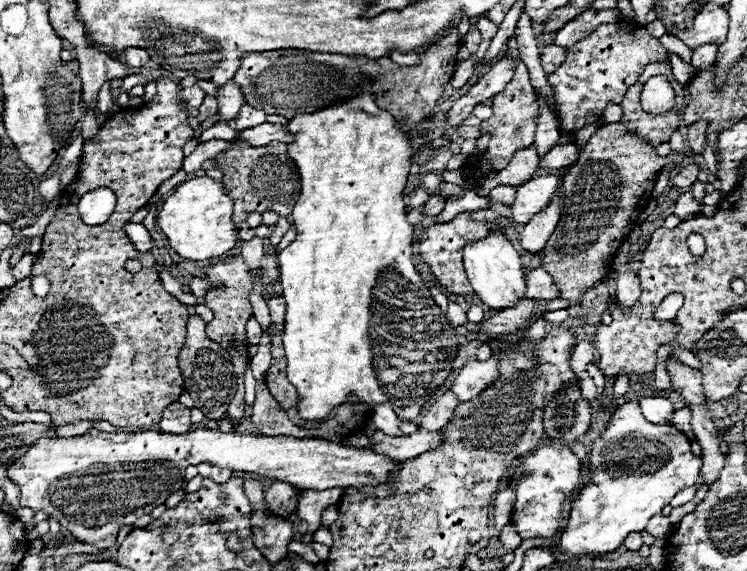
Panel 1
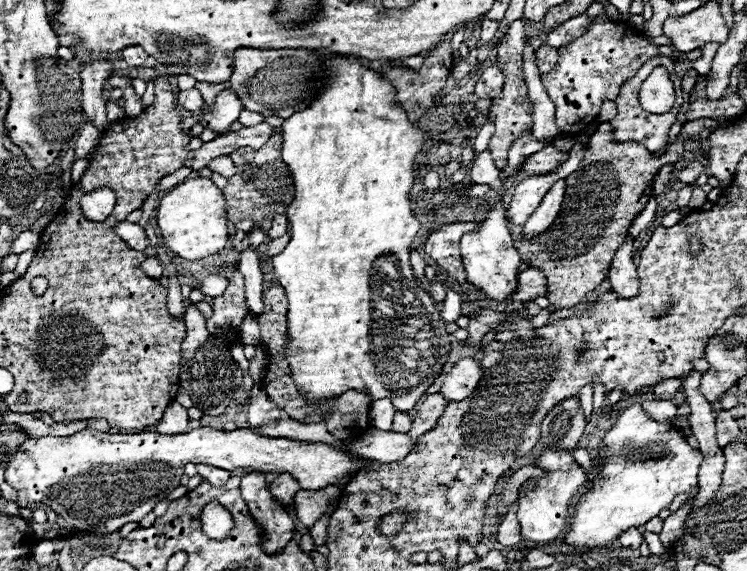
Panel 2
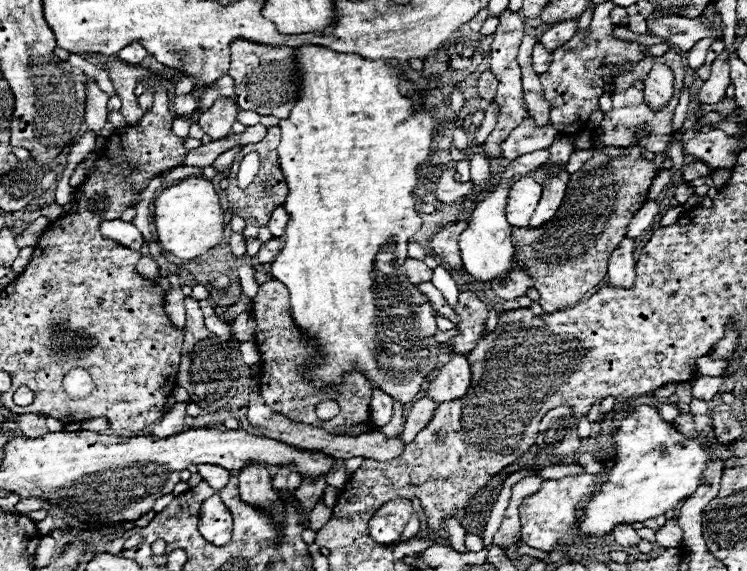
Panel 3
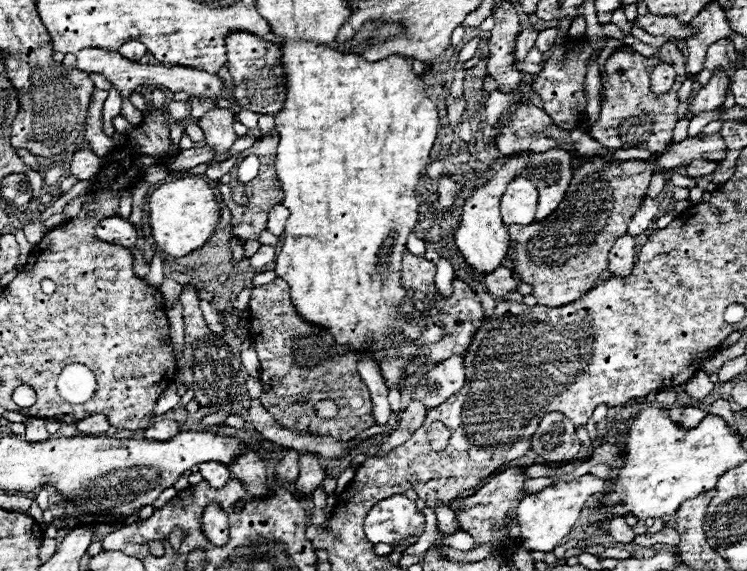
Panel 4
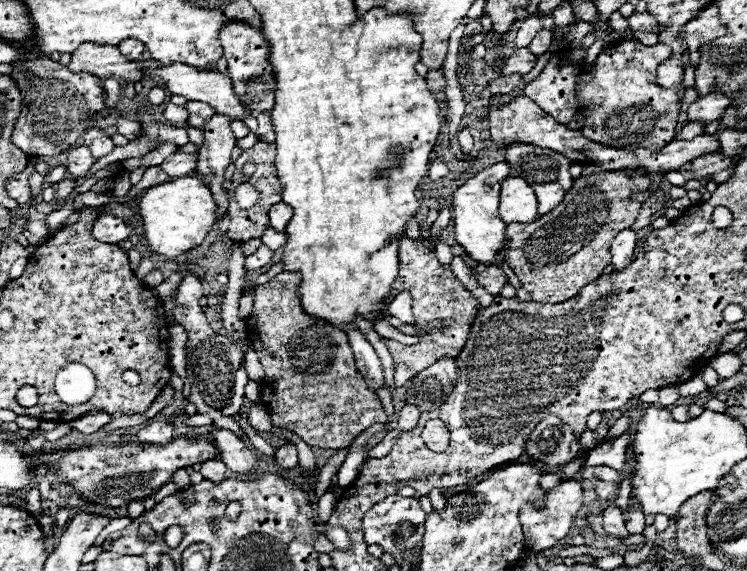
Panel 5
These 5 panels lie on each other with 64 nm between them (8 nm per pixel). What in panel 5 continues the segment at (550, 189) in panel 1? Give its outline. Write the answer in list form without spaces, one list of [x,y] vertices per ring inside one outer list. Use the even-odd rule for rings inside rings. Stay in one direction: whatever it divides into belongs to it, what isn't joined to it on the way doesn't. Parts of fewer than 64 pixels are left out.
[[[506,178],[500,192],[500,218],[506,224],[530,224],[538,218],[536,194],[524,178]]]

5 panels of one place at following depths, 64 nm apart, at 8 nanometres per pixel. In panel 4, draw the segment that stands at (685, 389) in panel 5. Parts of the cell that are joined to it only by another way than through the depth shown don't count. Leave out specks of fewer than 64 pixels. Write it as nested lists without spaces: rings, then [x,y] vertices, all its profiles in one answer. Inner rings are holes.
[[[696,374],[696,376],[692,376],[692,380],[688,380],[686,392],[696,400],[706,400],[712,394],[714,386],[716,384],[708,378],[708,374]]]

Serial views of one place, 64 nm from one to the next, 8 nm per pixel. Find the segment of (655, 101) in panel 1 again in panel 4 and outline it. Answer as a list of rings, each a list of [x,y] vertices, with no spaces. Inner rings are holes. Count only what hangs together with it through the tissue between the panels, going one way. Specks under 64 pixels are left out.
[[[664,64],[664,66],[656,66],[650,74],[650,84],[652,84],[652,94],[656,96],[662,96],[666,94],[672,84],[674,84],[674,78],[676,78],[676,72],[672,66]]]

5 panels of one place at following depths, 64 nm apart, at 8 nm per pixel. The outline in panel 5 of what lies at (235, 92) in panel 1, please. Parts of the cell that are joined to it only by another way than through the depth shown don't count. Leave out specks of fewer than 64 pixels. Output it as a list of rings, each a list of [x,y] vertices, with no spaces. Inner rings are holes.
[[[214,114],[204,122],[204,144],[200,148],[200,160],[196,164],[198,176],[208,182],[214,200],[218,204],[218,216],[224,216],[228,210],[228,196],[222,190],[224,170],[230,164],[230,154],[236,144],[236,136],[230,130],[230,118]]]

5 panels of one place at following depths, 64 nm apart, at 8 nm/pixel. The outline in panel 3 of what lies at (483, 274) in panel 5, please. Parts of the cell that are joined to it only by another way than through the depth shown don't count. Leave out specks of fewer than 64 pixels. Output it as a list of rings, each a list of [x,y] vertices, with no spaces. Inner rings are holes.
[[[512,270],[506,276],[504,286],[500,286],[496,282],[492,284],[492,290],[496,292],[496,296],[500,296],[504,300],[516,300],[520,296],[526,296],[530,288],[534,288],[534,278],[524,270]]]

